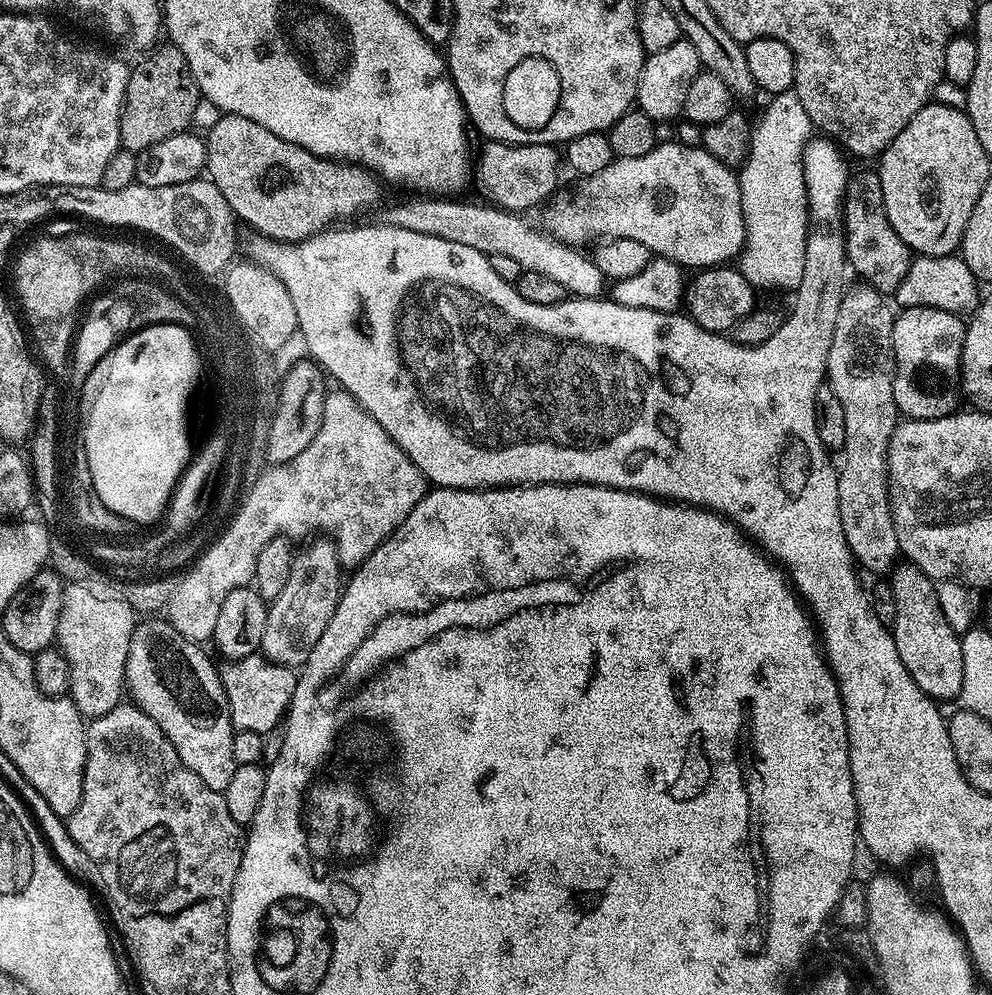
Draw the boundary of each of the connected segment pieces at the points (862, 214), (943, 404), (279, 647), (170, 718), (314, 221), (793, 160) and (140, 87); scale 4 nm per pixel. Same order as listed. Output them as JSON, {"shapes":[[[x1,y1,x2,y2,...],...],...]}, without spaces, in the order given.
{"shapes":[[[879,171,860,172,857,176,855,173,849,179,844,195,844,245,851,271,856,271,867,287,878,292,895,293,902,278,906,278,906,270,910,270,914,253,898,238,890,218,886,218]],[[905,308,894,322,894,354,896,373,894,374,894,402,897,413,910,420,933,420,951,416,957,411,958,377,960,375,960,355,964,345,966,324,957,313,937,308]],[[309,539,304,549,297,551,292,557,290,566,290,579,286,581,286,587,282,589,282,594,278,598,271,600,266,614,266,631,262,633,262,642,260,643,260,652,268,660,273,660,276,664,281,664,287,668,296,670,304,665,310,658,318,638,322,638,322,630,330,622,334,610,340,601,342,591,342,576,340,580,340,568,342,561,340,558,340,549,331,539,312,540]],[[167,622,148,629,137,627,130,642,124,678,136,707,158,722,162,734,178,750,178,758,210,790,223,793,237,766,232,745,234,729,217,665,212,665,204,650,193,640,182,638]],[[227,114,219,118,221,120,214,121,212,129,206,132,206,176,218,186,218,190,222,190,222,198,226,198,237,221,241,225,249,224,257,232,257,237,281,244,296,244,331,229,337,222,347,221,344,220,347,216,366,211,380,196,380,180,376,172,363,164,328,160,324,156,310,154,310,150,294,142,286,142,286,138,278,138,278,134,270,134,266,126,258,126,258,122,250,122,250,118]],[[795,91,777,92,764,108,760,121,755,121,752,129,752,145,748,159,738,172,744,225,748,230,745,248,738,258,741,274,752,283,753,289,788,288,794,290,800,285,800,275,806,266,807,242,809,239,809,193,805,180,804,148,813,139,814,129,802,102]],[[171,43,165,48,157,47,149,60,141,62,128,73,128,85,124,95,124,109,120,115,120,146,126,152,141,152,162,138,185,131,196,116,196,107,202,104,199,86,190,74,190,66]]]}

